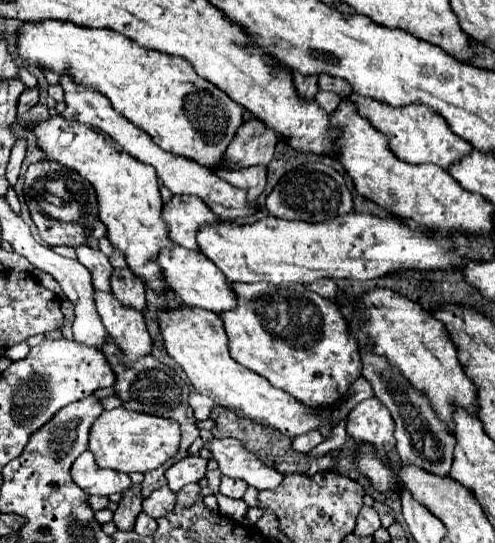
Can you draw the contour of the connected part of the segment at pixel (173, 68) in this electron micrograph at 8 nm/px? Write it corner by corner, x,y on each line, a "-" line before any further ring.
61,20
23,24
19,32
19,54
29,64
37,64
43,70
49,68
57,74
67,72
69,76
73,76
75,82
103,92
121,116
125,116
137,128
145,130
163,150
195,160
197,164
207,168
223,168
223,156
227,152
227,146
233,140
239,124
243,124
243,108
235,104
229,96
225,96
219,88
215,88
211,82
197,76
197,72
187,60
167,56
163,52
145,50
133,40
119,36
119,32
79,28
77,24
67,24

